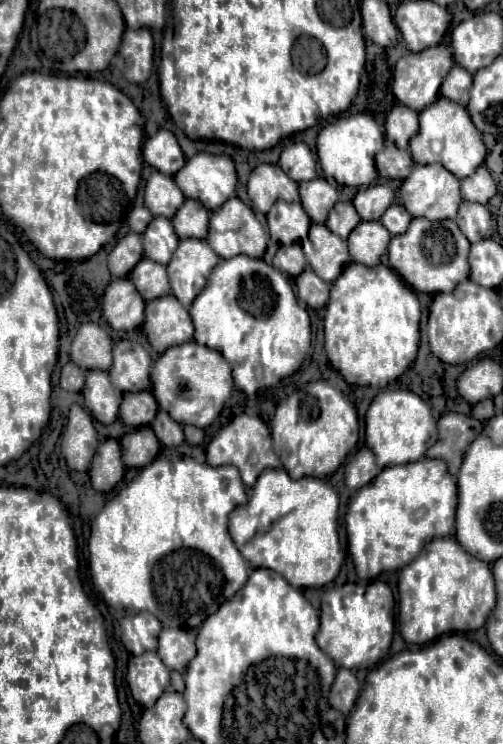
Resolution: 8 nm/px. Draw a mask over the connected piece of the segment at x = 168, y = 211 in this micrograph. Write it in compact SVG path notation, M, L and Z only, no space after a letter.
M156 170L150 174L150 178L146 182L144 200L146 200L146 208L154 216L172 218L172 214L176 214L176 210L182 206L182 202L186 198L184 198L182 190L176 186L172 176L166 176Z

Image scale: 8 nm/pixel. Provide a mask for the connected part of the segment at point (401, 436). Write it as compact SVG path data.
M384 390L376 394L366 412L366 446L376 454L380 468L416 462L436 440L438 430L430 406L418 394L408 390Z

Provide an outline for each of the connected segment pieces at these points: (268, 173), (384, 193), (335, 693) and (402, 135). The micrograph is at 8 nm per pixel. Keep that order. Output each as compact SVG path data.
M260 164L252 170L248 178L248 196L252 208L266 214L274 200L298 202L298 184L288 178L276 164Z
M374 184L360 188L352 202L362 220L378 220L384 214L384 210L388 210L388 206L392 204L392 198L394 192L390 186Z
M340 668L336 674L336 682L330 690L330 706L340 710L344 716L348 716L356 702L358 690L360 690L360 682L354 676L354 672L348 668Z
M396 104L388 112L384 126L386 126L386 138L390 142L396 142L396 146L406 148L408 140L418 130L418 114L414 110L410 110L408 106Z

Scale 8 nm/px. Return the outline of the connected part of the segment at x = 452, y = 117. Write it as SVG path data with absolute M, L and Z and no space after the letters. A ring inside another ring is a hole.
M440 96L432 106L426 106L420 112L420 130L410 140L408 152L412 154L412 160L416 164L438 162L460 180L472 174L472 170L476 170L478 166L482 166L486 158L486 146L482 142L482 134L476 130L476 126L472 126L466 108L444 96Z

